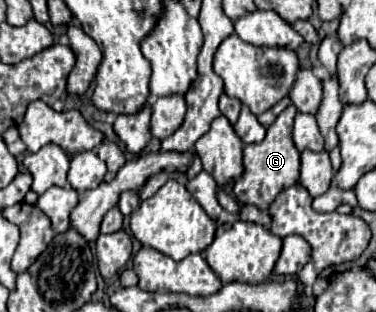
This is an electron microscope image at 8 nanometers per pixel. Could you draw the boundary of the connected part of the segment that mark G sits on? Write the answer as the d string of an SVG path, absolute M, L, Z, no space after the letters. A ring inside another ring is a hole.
M289 105L269 127L267 137L261 143L245 145L243 149L243 175L237 183L233 183L233 193L243 205L257 205L259 209L269 209L269 205L275 201L275 197L287 189L297 185L299 181L299 151L295 149L295 143L291 139L291 125L295 119L295 105Z

